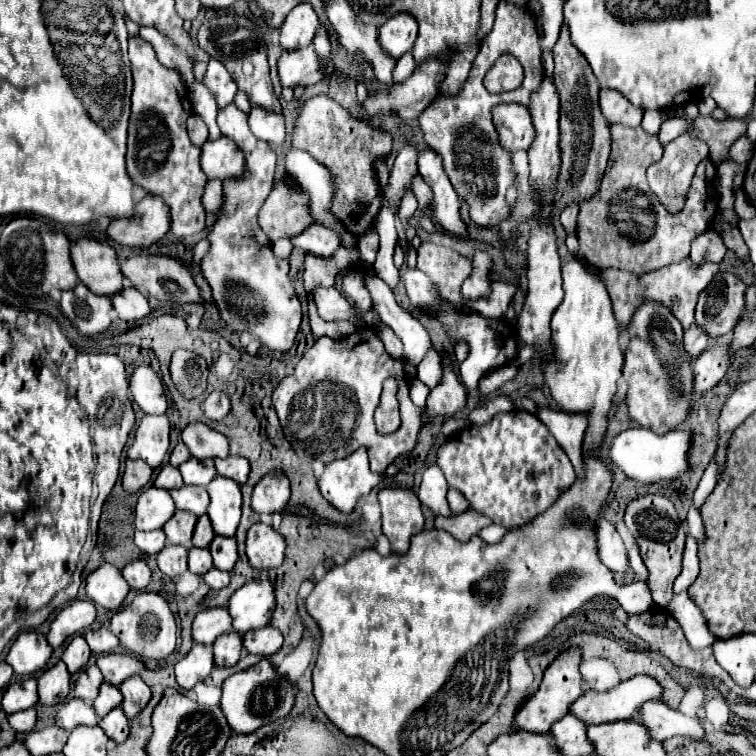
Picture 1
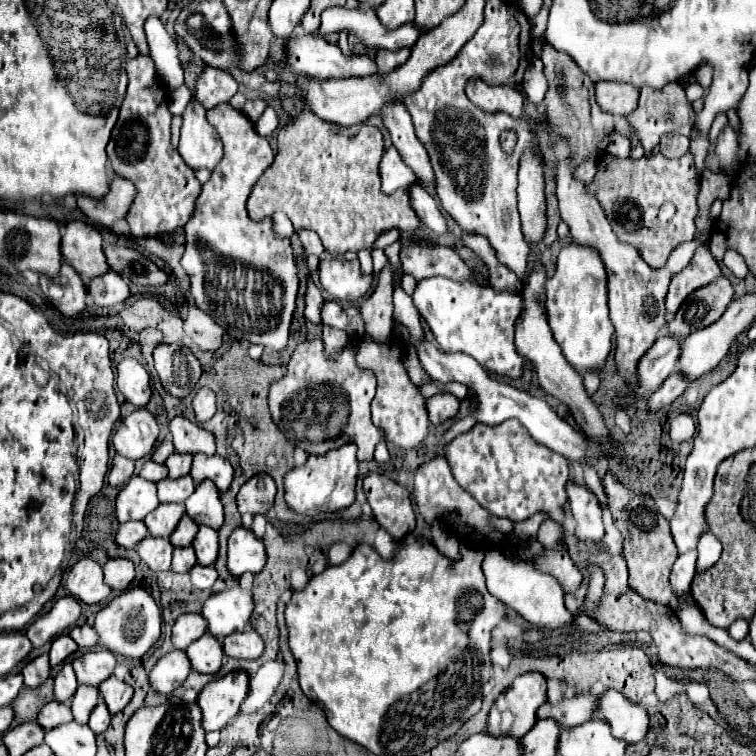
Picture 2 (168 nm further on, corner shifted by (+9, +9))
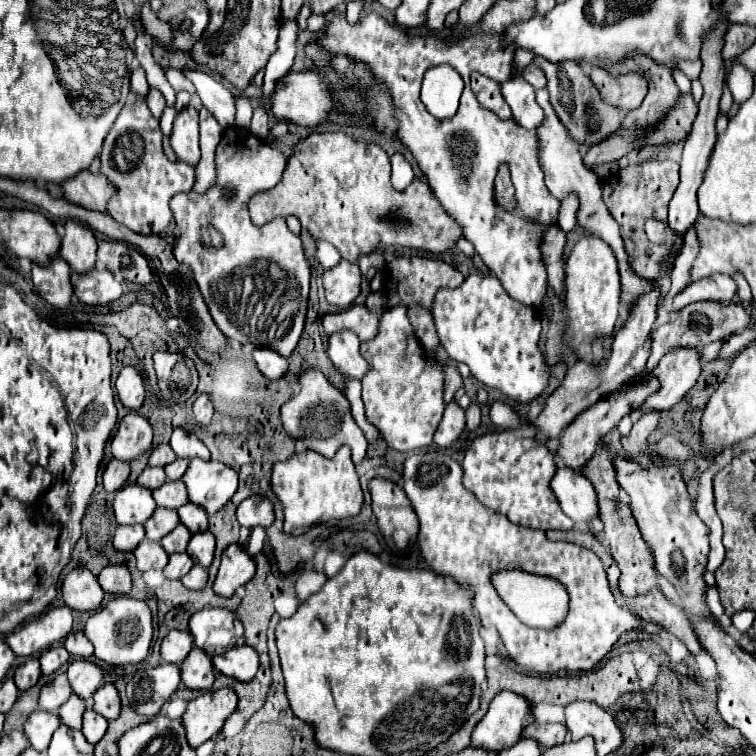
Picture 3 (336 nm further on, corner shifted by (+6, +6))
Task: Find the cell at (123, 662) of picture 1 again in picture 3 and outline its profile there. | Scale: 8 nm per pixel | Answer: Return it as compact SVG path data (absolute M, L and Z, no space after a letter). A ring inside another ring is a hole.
M71 660L67 666L67 678L73 694L87 700L103 684L103 670L91 660Z

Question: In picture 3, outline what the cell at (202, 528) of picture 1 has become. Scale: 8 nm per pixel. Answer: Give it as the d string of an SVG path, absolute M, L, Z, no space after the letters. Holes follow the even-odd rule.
M179 524L173 532L169 532L163 540L161 540L161 546L167 554L173 554L173 552L185 552L187 544L189 544L189 538L191 538L191 532Z

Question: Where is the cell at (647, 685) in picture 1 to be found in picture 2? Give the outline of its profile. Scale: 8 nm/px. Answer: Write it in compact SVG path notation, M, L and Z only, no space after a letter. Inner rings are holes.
M588 693L588 695L564 697L556 705L544 703L538 709L538 717L540 719L552 717L562 727L574 727L574 725L580 725L580 723L586 723L588 719L592 719L596 709L598 709L598 695Z

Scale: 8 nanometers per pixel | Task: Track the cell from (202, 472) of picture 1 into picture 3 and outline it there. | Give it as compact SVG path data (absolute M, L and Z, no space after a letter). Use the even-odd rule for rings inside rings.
M175 460L175 462L171 462L169 466L165 466L167 480L179 480L179 478L185 474L187 464L189 464L189 460Z

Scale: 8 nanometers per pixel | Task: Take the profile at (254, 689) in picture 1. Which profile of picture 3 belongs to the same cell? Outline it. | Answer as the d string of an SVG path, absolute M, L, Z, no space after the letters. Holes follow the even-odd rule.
M221 688L215 692L205 692L187 704L183 714L185 734L189 738L189 746L197 748L205 740L213 738L225 718L237 708L237 696L231 688Z

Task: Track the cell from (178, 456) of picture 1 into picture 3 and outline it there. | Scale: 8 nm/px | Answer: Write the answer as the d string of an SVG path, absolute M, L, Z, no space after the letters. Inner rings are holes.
M159 444L149 454L149 466L165 466L165 464L173 462L175 458L177 456L173 454L173 450L171 450L169 444Z

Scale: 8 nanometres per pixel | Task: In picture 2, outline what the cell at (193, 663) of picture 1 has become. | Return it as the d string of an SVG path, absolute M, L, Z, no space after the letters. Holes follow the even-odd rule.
M170 651L150 671L150 683L158 693L170 695L186 681L190 671L192 667L190 659L186 659L186 651Z

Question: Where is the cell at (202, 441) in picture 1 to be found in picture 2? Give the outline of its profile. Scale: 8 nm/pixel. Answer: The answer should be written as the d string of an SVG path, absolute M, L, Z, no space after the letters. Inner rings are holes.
M174 417L170 421L170 433L174 437L174 447L178 453L216 453L216 437L208 429L200 427L198 423L186 417Z

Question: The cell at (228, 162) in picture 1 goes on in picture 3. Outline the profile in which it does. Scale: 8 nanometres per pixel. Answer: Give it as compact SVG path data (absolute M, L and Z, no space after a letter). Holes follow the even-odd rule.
M193 106L181 110L173 120L171 130L171 148L177 154L177 160L197 166L201 158L199 150L199 114Z

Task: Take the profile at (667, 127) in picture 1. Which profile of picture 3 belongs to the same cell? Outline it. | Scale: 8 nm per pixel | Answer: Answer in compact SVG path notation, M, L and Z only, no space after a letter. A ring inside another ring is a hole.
M521 76L501 84L501 94L513 110L513 118L525 128L537 128L543 122L543 110L535 102L535 90Z

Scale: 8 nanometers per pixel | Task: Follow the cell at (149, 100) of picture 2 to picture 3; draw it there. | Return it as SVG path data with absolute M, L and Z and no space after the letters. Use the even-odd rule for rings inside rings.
M131 94L99 154L101 174L105 174L117 188L115 196L107 202L107 214L119 224L145 236L159 234L173 220L169 200L177 192L189 192L195 184L195 168L185 162L169 162L163 154L161 140L163 134L159 130L159 120L151 116L145 100Z

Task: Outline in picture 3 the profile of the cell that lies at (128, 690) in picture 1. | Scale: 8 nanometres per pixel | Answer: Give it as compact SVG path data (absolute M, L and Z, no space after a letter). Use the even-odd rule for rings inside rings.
M103 684L95 694L93 694L93 710L101 714L107 720L115 720L121 712L121 700L117 694L117 688L113 684Z

